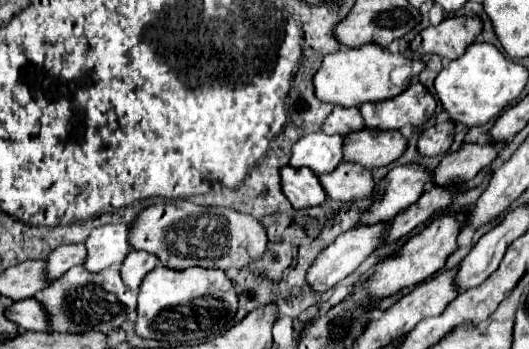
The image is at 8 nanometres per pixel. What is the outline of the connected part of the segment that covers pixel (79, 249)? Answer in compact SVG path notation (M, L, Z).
M66 244L66 246L56 248L48 256L48 276L52 276L56 280L56 278L64 276L64 272L68 272L68 268L84 266L84 256L86 256L84 244Z

